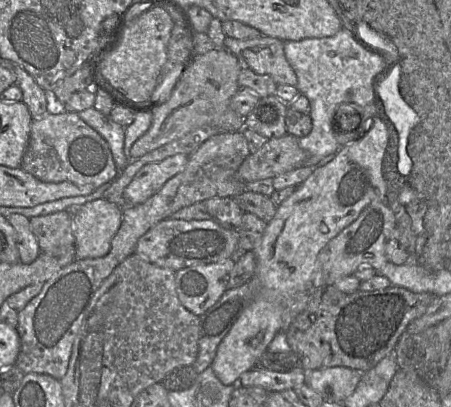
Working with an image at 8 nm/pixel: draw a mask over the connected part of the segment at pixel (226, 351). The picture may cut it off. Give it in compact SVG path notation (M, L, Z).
M377 116L362 138L340 147L330 162L316 168L277 207L254 250L257 259L254 276L259 280L259 291L220 342L211 364L222 384L237 386L240 376L255 368L276 334L283 331L282 315L294 294L312 287L321 250L372 201L386 202L382 159L387 143L387 126Z

